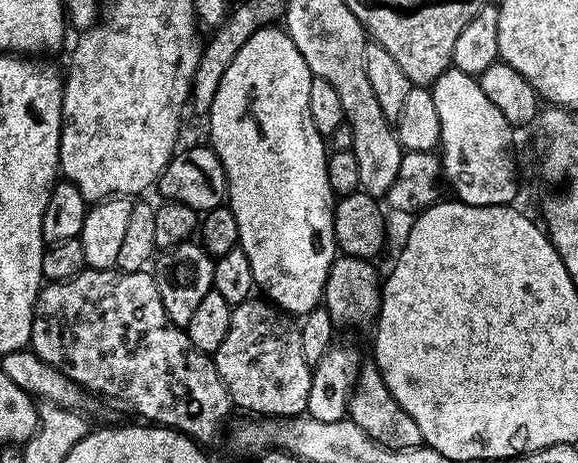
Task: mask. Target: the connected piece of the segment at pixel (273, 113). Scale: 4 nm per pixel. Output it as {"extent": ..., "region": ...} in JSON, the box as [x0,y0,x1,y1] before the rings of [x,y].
{"extent":[206,27,338,318],"region":[[[283,27],[259,28],[250,38],[250,42],[246,42],[246,46],[242,46],[242,50],[238,50],[238,54],[234,54],[234,62],[230,62],[230,66],[226,66],[226,74],[222,74],[222,82],[218,82],[218,94],[214,94],[214,102],[206,116],[208,132],[212,135],[210,147],[216,151],[226,170],[228,179],[226,204],[231,208],[238,226],[238,247],[246,250],[246,258],[250,258],[250,270],[254,270],[256,288],[264,291],[265,293],[261,293],[271,303],[293,318],[302,318],[310,310],[321,307],[326,286],[326,274],[330,274],[330,266],[338,255],[334,238],[336,200],[330,190],[330,178],[326,178],[326,162],[329,153],[324,152],[325,137],[320,136],[318,130],[314,130],[314,118],[310,118],[310,82],[312,78],[312,71],[306,66],[306,58],[302,58],[302,54],[298,54],[298,46],[294,46],[294,42]]]}

